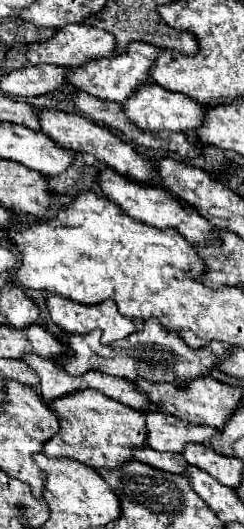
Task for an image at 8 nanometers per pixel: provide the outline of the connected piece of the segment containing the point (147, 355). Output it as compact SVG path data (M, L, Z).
M156 318L144 320L134 334L108 346L100 342L100 330L94 330L90 334L64 334L64 342L70 346L70 350L74 350L74 358L66 358L66 362L56 364L70 376L82 376L90 370L100 370L104 374L122 376L128 380L146 378L150 382L172 382L176 386L184 386L192 378L206 376L208 370L212 370L220 360L220 356L226 356L228 350L228 346L222 342L210 342L206 350L190 350L190 346L182 342L180 334L166 330Z

